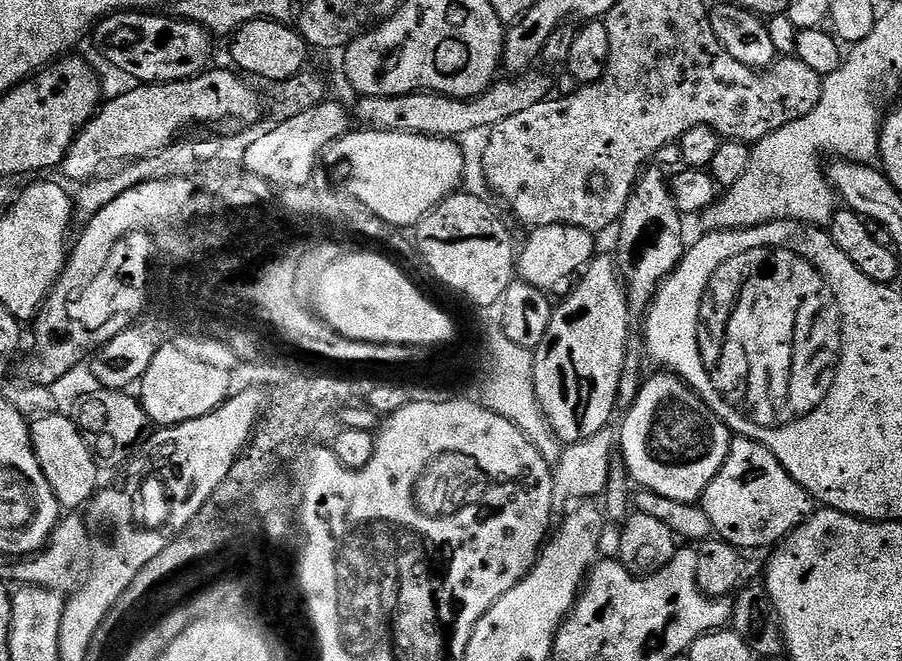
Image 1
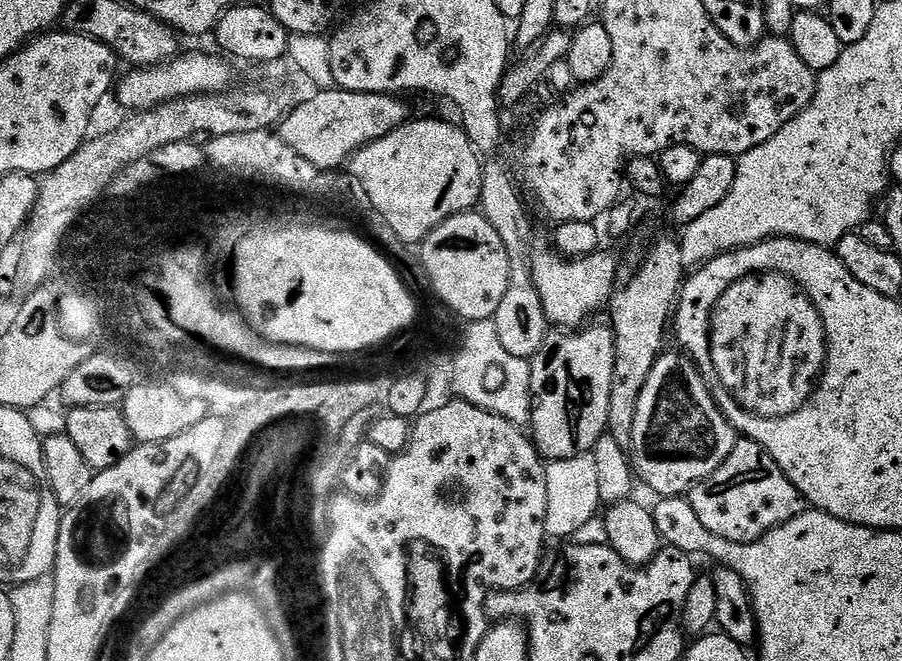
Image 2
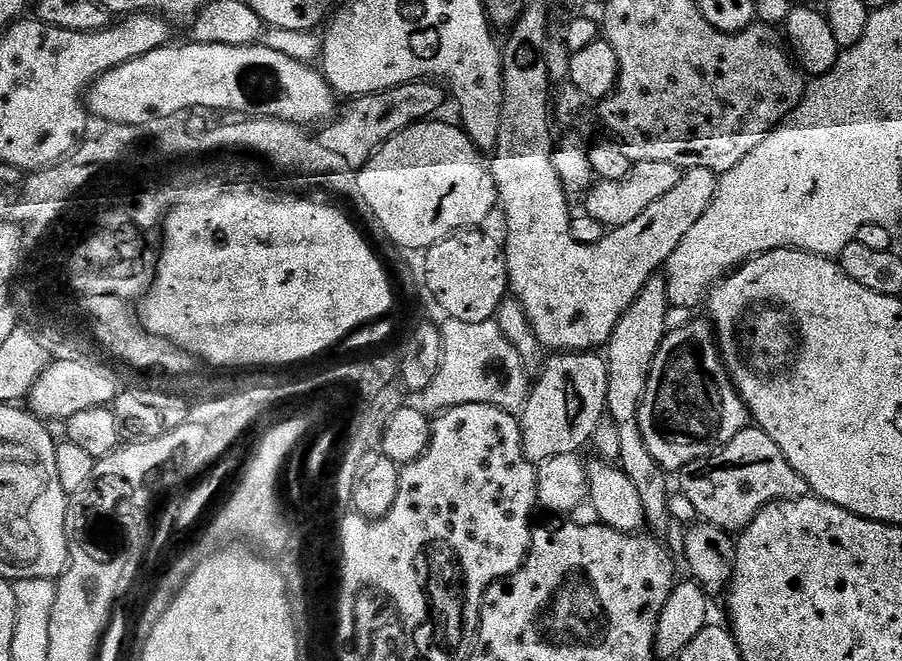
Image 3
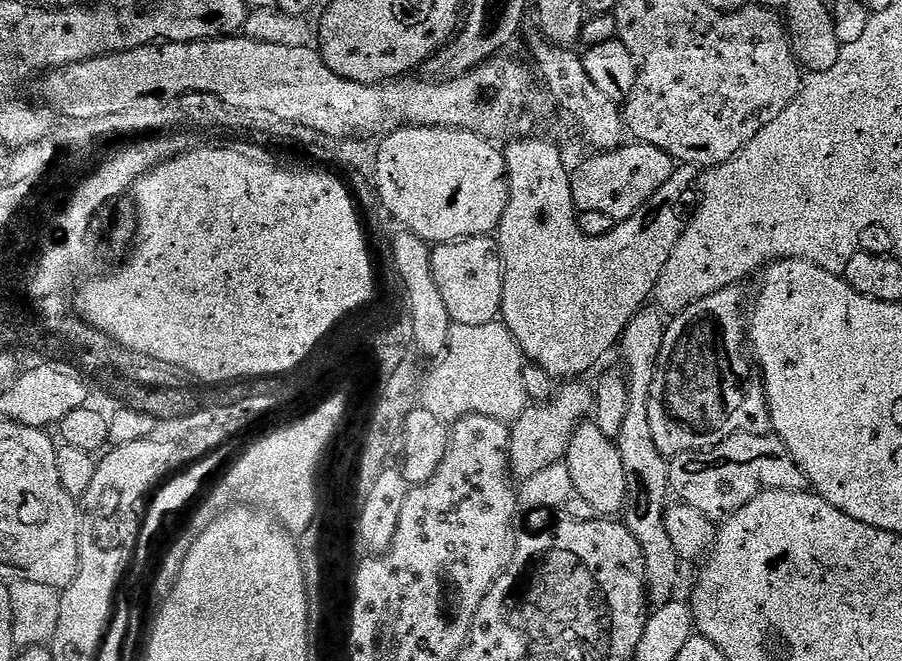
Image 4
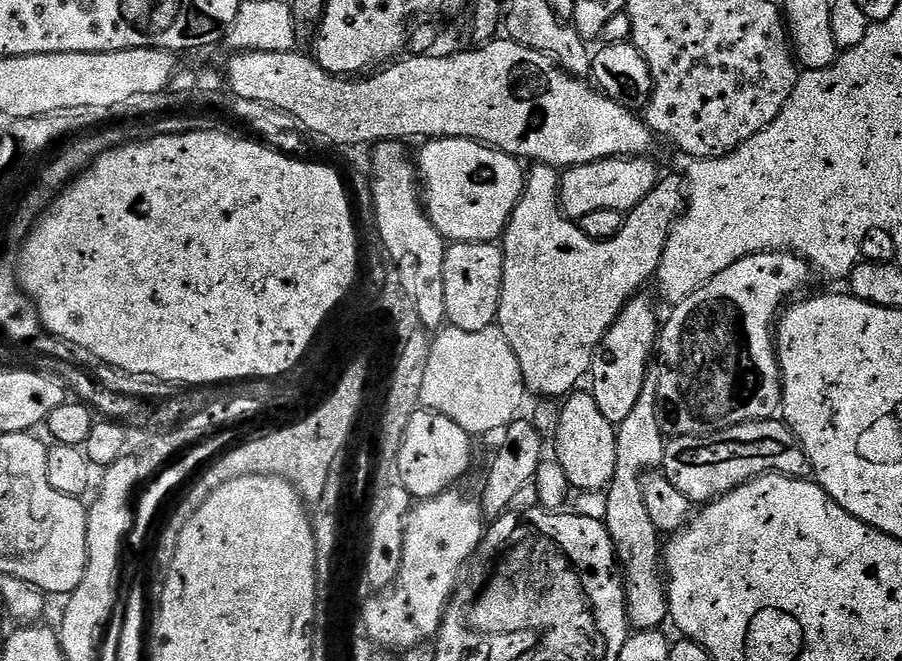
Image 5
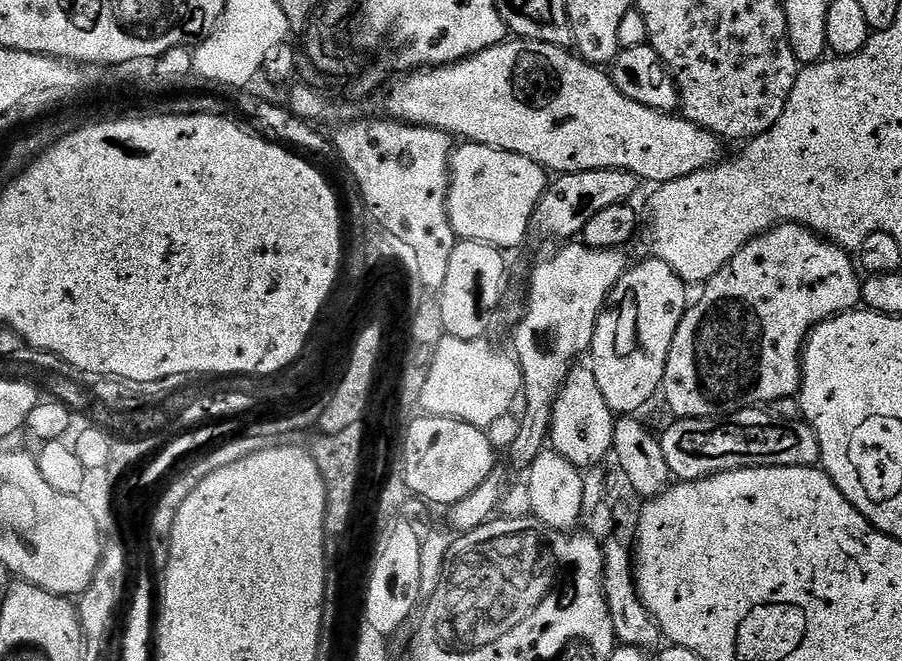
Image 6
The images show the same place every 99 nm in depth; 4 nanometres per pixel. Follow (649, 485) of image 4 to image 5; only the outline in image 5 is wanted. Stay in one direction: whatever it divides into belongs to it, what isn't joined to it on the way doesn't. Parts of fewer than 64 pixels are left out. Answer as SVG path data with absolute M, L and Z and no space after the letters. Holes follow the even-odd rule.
M650 374L644 380L642 394L638 394L638 402L634 402L634 410L616 428L616 465L614 478L606 489L608 501L604 504L602 519L608 528L612 541L616 543L616 552L624 574L624 600L628 604L628 622L633 629L660 630L669 623L668 585L666 569L662 563L662 533L654 526L654 518L650 518L650 510L646 510L646 498L642 494L644 473L659 469L664 463L664 446L666 437L660 425L658 414L658 375Z

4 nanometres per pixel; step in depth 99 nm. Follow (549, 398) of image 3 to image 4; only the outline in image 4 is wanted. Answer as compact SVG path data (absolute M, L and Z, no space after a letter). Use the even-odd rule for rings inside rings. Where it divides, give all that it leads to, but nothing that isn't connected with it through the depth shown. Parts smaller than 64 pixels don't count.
M564 382L560 389L553 394L552 400L548 400L545 404L533 403L524 409L524 412L511 425L508 433L508 463L517 477L523 478L535 474L538 470L544 470L551 464L559 464L568 455L568 447L570 446L570 438L576 433L577 428L585 423L584 416L593 411L594 408L594 392L591 387L580 384L584 382Z

